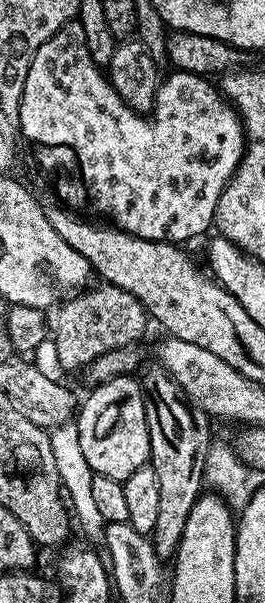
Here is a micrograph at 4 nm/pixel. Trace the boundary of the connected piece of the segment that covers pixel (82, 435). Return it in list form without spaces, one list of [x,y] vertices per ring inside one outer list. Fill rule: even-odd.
[[[122,374],[100,382],[95,391],[83,398],[74,423],[79,433],[81,453],[89,460],[89,468],[95,475],[109,476],[109,480],[122,482],[137,468],[148,465],[151,460],[149,424],[145,420],[145,404],[140,379]]]

